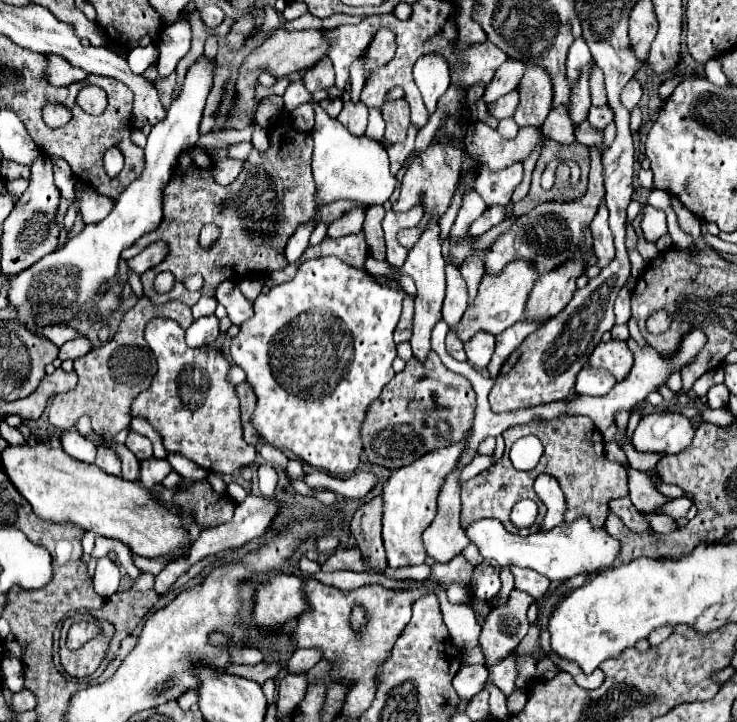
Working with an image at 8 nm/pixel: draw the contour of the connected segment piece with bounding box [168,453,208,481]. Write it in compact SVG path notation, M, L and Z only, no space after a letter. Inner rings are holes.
M168 453L168 461L170 461L172 469L174 469L182 479L188 479L188 481L202 481L202 479L208 477L208 473L206 473L200 465L192 463L190 459L184 459L182 455Z

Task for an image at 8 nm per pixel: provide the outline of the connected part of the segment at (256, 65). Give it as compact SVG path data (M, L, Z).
M276 29L256 51L252 51L246 61L240 67L238 73L238 97L236 97L236 105L226 121L226 127L234 127L234 129L244 129L248 127L248 119L250 115L256 111L256 101L254 101L254 89L258 85L258 75L262 71L272 73L274 77L284 77L296 71L306 71L312 69L324 55L328 53L328 39L324 37L322 31L318 29L302 29L302 31L286 31L286 29Z

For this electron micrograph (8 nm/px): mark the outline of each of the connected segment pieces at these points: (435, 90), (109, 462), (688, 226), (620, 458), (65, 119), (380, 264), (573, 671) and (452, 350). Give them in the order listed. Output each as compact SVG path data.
M426 53L414 65L414 83L418 85L424 105L432 115L438 99L444 95L451 81L448 61L440 53Z
M98 447L98 455L96 455L96 461L94 461L104 473L108 475L116 475L120 477L120 457L108 449L108 447Z
M672 197L672 205L674 205L674 211L676 211L676 215L678 215L680 227L694 237L696 245L706 245L706 243L702 241L702 233L700 233L700 219L698 219L696 215L692 215L692 213L680 203L680 199Z
M610 441L605 444L605 457L608 460L614 460L621 463L624 466L628 465L628 460L623 452L623 450L615 443L615 441Z
M48 105L42 109L42 117L44 117L44 123L51 128L59 128L66 125L71 119L71 113L66 107L60 107L60 105Z
M368 257L366 259L366 271L372 273L372 275L390 275L390 267L386 261L376 261L374 257Z
M556 659L556 665L558 665L562 671L570 673L570 675L574 677L574 681L576 681L580 687L584 687L584 689L596 689L596 687L600 687L602 681L604 681L604 673L602 673L600 669L596 669L596 671L590 673L590 675L584 675L584 673L580 671L580 667L576 667L574 663L564 663L564 661Z
M448 333L448 337L446 337L446 351L448 351L456 361L466 361L464 343L460 343L452 333Z

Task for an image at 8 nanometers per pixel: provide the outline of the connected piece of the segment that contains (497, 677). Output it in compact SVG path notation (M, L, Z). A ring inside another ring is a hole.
M508 657L504 663L498 663L496 667L489 669L488 680L496 683L496 687L504 693L510 695L514 691L514 679L516 679L517 670L514 665L514 659Z

